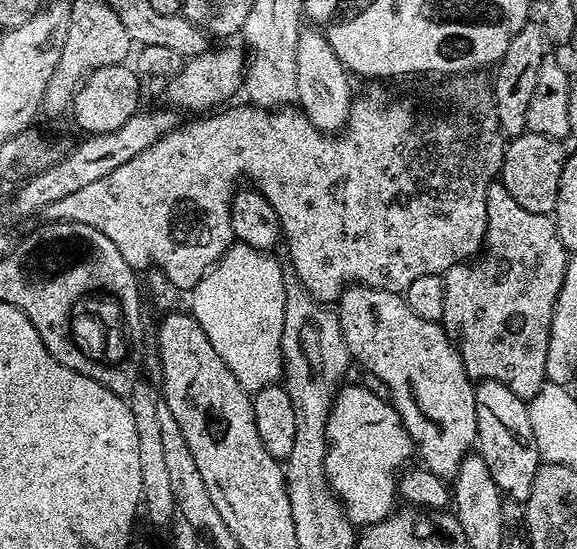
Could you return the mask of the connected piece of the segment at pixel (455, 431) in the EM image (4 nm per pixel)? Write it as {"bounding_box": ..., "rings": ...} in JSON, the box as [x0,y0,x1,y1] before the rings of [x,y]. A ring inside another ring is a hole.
{"bounding_box":[337,285,477,481],"rings":[[[352,285],[337,301],[337,314],[341,333],[345,337],[347,354],[371,375],[376,375],[387,386],[386,394],[395,412],[401,417],[409,433],[414,450],[422,466],[444,481],[450,480],[463,464],[463,458],[472,454],[477,440],[477,409],[475,408],[475,383],[467,376],[459,349],[439,323],[417,317],[402,294],[382,291],[376,287]]]}

